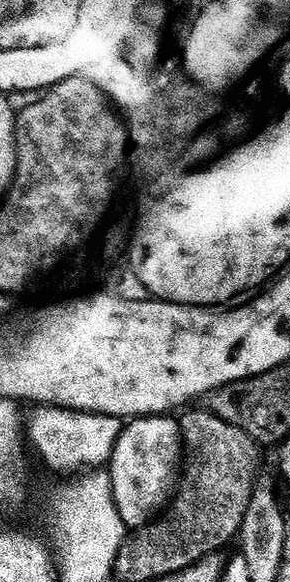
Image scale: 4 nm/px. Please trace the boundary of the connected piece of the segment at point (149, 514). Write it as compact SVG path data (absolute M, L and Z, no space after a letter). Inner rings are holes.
M163 417L131 421L124 426L127 428L122 428L118 436L118 443L109 462L109 482L111 501L124 528L142 529L168 506L163 495L159 495L159 483L163 483L163 475L172 471L171 467L180 470L181 459L163 459L163 451L171 451L171 455L181 455L181 435L167 422ZM163 439L171 439L171 447L163 447Z

